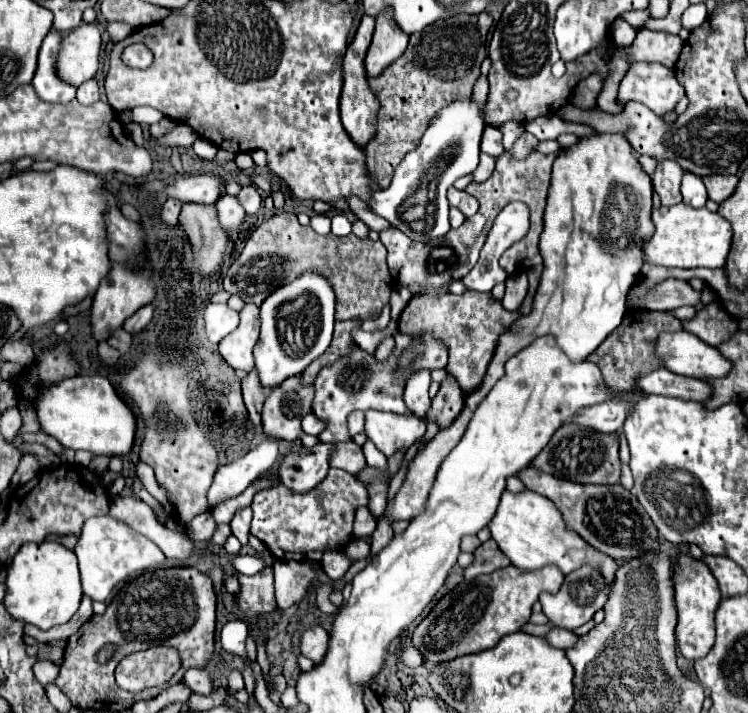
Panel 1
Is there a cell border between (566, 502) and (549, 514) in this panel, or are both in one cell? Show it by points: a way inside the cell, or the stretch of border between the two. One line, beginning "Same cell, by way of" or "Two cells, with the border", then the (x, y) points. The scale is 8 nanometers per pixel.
Two cells, with the border (525, 489), (533, 490), (549, 498), (562, 513), (566, 526), (577, 532), (578, 536), (581, 536), (586, 544), (589, 544), (592, 548), (597, 548)

